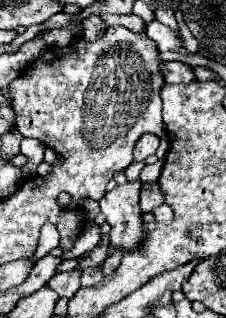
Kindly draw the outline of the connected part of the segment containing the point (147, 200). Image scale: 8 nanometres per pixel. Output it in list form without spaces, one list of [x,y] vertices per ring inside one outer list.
[[[143,182],[143,188],[141,188],[141,210],[143,212],[153,212],[161,204],[165,204],[165,194],[163,194],[159,182]]]

